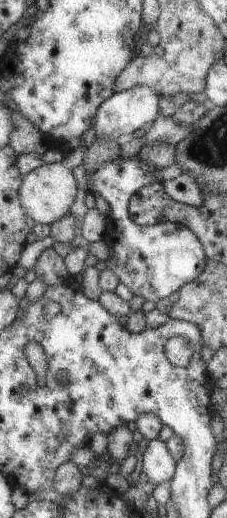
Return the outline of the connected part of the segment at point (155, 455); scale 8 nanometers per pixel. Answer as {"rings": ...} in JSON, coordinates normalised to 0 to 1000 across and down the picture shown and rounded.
{"rings":[[[700,846],[656,847],[630,878],[617,907],[652,919],[661,931],[696,936],[767,919],[780,890],[722,851]]]}

